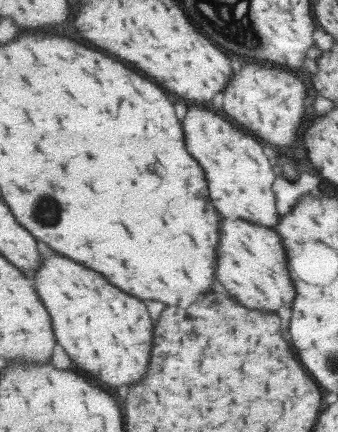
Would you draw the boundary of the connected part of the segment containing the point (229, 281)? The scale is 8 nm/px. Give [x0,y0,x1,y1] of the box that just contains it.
[218,219,296,311]

